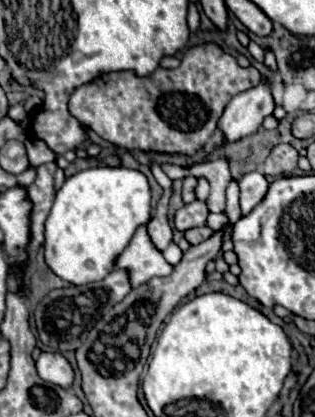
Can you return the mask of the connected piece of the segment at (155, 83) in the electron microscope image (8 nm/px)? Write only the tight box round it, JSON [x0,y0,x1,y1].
[69,42,259,154]

